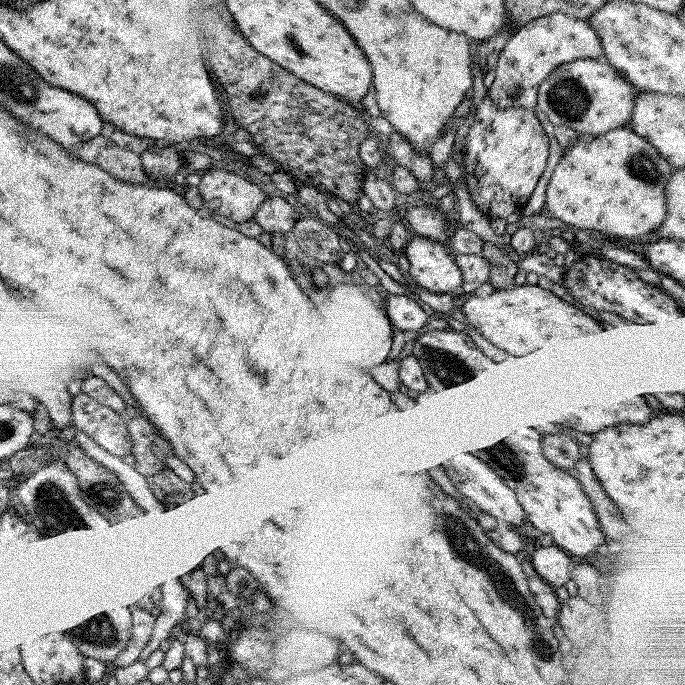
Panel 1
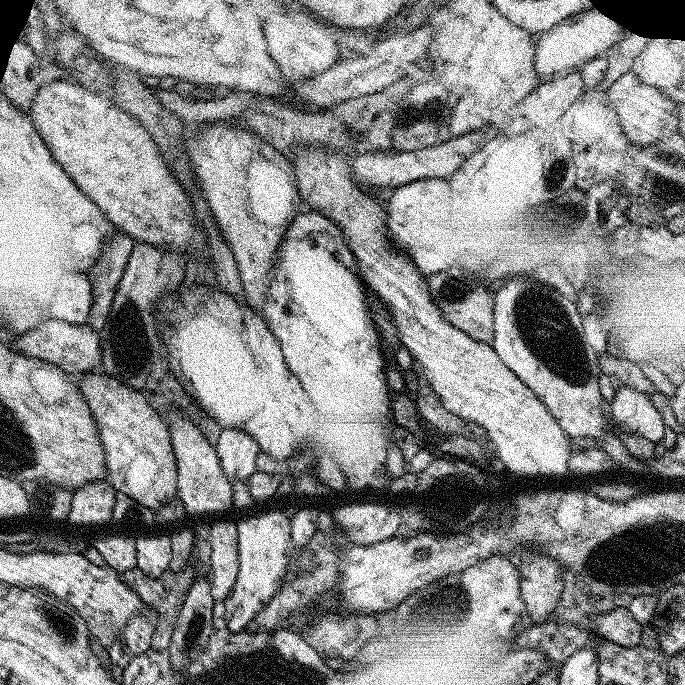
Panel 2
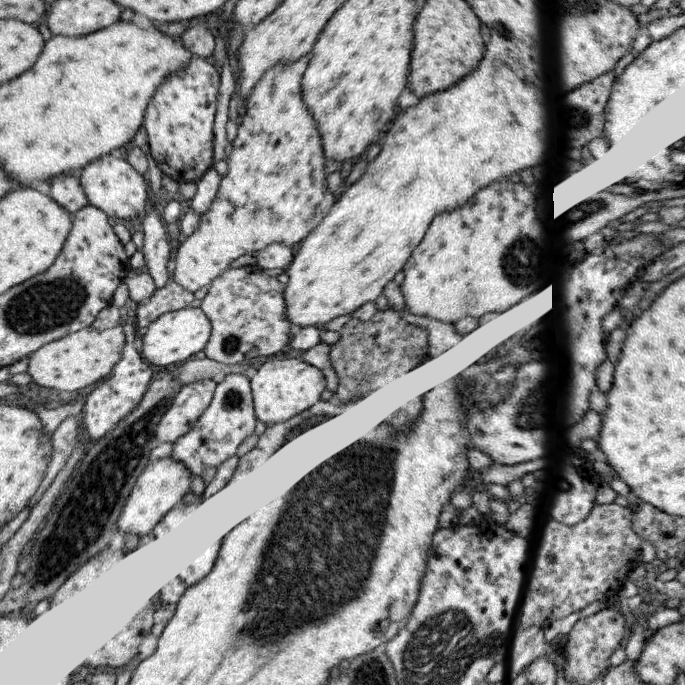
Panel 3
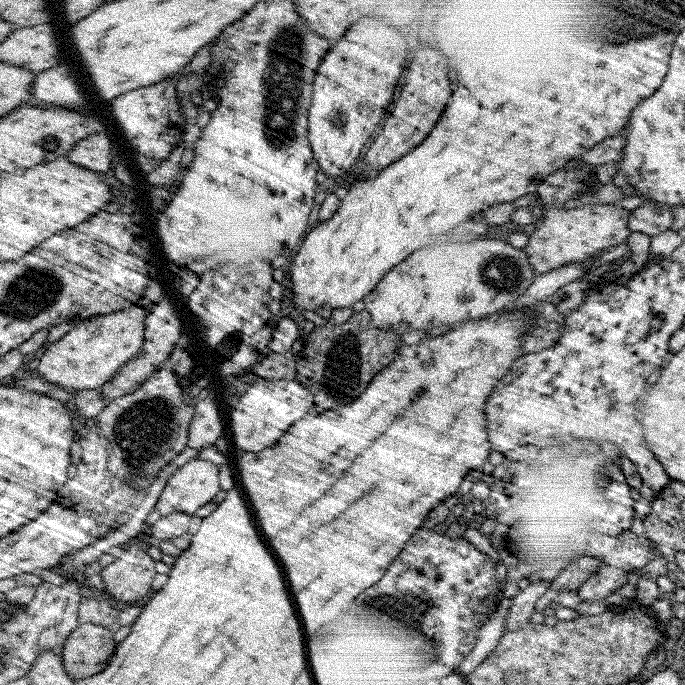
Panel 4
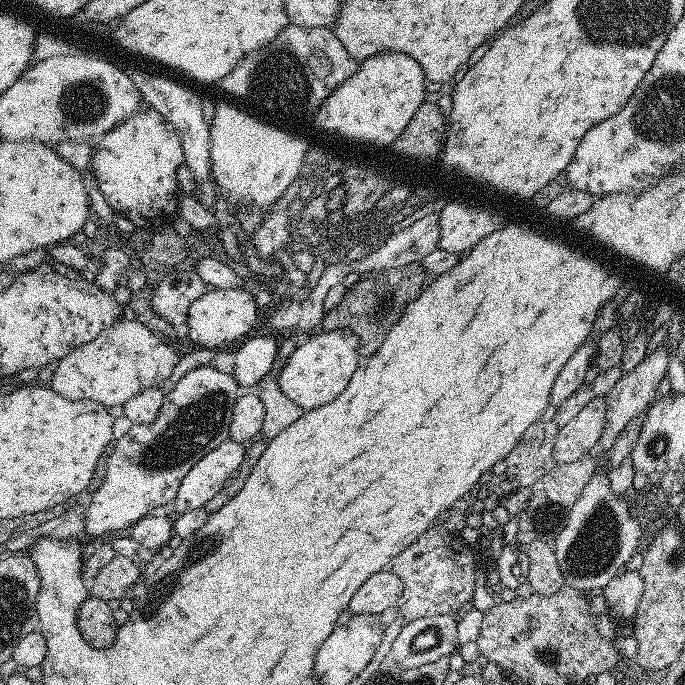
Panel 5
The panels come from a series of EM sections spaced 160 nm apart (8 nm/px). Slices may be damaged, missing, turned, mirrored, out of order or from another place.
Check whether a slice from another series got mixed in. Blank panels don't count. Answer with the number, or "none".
2

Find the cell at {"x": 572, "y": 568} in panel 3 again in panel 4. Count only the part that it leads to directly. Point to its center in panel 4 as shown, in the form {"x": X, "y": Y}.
{"x": 626, "y": 554}

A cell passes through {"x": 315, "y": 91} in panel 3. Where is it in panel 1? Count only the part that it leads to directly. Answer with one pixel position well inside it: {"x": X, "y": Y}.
{"x": 281, "y": 24}

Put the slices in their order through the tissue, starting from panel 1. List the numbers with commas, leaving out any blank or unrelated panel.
1, 5, 4, 3

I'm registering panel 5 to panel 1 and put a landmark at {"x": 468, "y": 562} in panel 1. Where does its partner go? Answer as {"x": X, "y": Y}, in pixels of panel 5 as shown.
{"x": 232, "y": 542}

